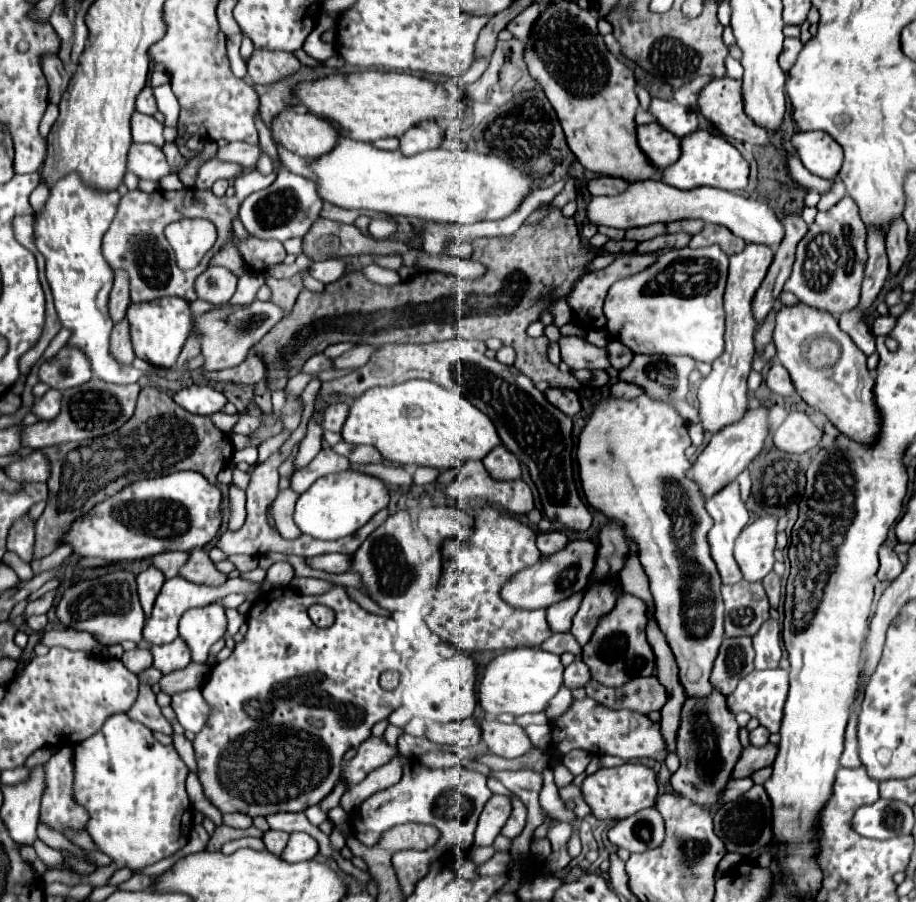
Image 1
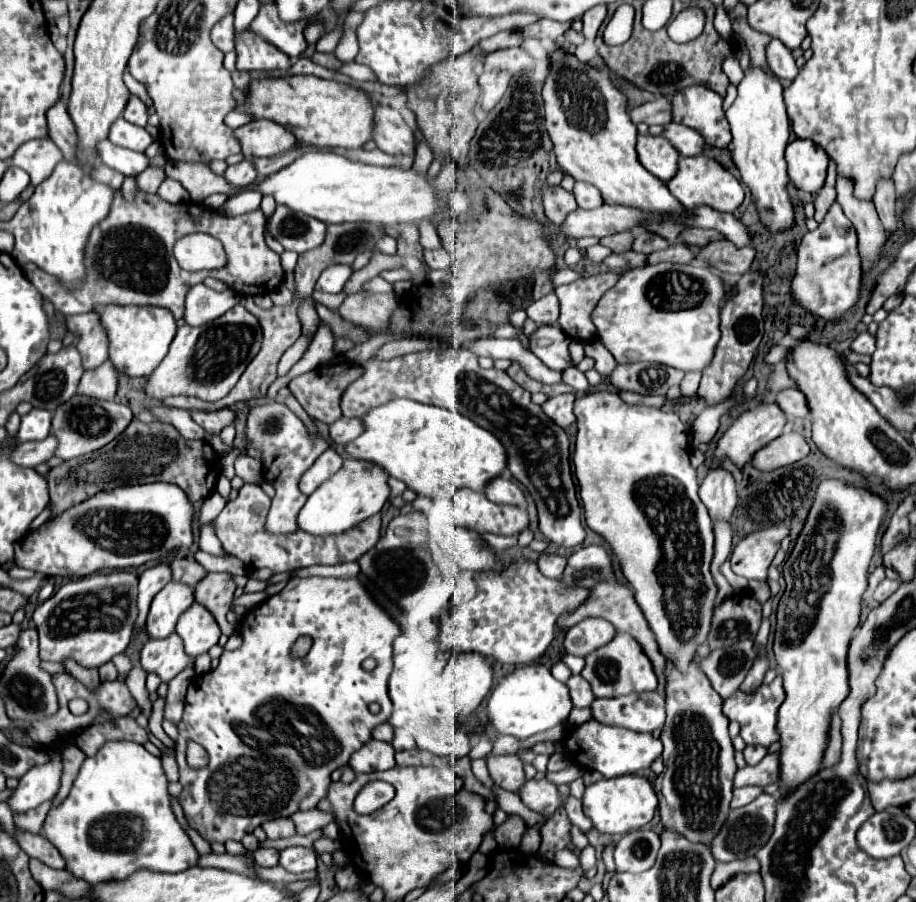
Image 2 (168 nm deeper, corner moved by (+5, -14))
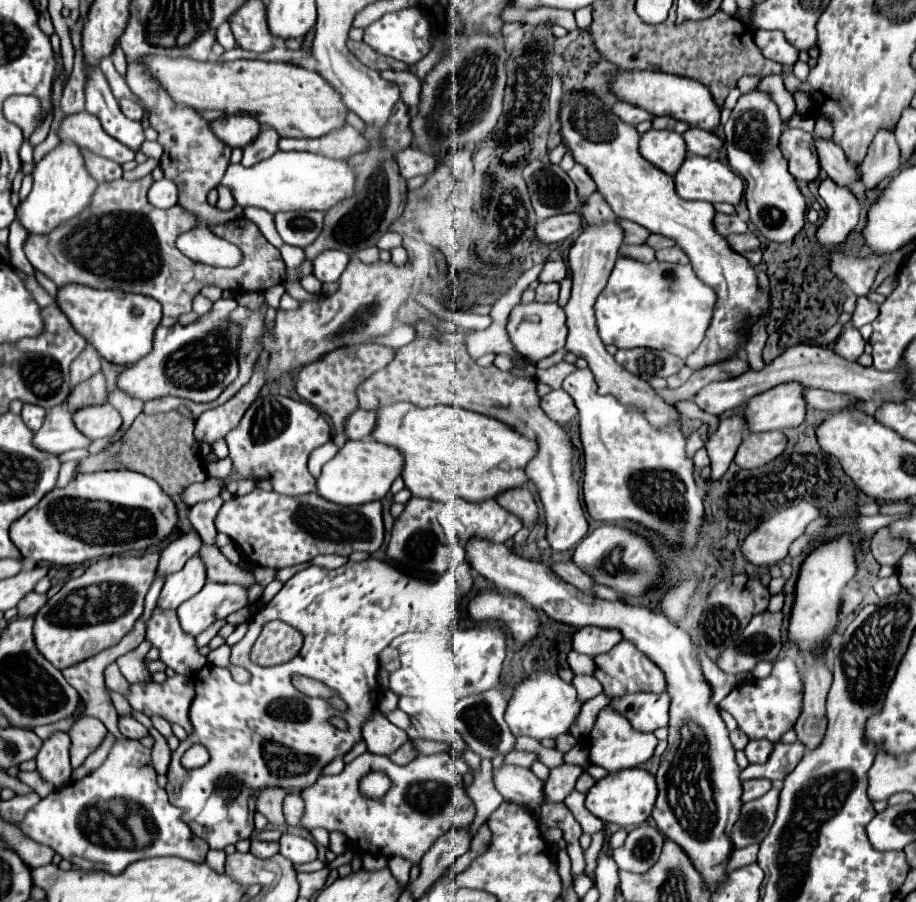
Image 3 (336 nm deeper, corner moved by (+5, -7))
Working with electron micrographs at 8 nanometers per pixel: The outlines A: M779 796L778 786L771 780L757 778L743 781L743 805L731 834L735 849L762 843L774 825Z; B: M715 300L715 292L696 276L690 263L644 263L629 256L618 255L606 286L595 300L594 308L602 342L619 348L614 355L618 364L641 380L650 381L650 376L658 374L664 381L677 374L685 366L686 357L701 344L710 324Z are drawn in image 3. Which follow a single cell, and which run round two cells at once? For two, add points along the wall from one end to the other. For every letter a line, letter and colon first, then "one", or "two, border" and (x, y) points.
A: two, border (775, 785), (760, 797), (743, 803)
B: two, border (619, 349), (629, 347), (665, 349), (679, 356), (684, 361)

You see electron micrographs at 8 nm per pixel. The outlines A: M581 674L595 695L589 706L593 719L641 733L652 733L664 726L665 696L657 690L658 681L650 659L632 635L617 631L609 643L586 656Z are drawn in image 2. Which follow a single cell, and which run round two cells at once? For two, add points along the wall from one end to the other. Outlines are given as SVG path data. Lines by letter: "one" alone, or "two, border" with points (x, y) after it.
A: two, border (656, 690), (632, 691), (620, 696), (595, 698)

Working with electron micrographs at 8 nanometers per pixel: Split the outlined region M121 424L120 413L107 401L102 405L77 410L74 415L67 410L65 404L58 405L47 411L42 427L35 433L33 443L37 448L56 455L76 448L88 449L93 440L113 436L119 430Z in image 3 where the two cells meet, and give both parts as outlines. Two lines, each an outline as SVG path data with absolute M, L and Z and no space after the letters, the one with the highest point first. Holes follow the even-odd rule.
M107 401L102 405L77 410L72 419L76 428L92 441L113 436L122 424L120 413Z
M65 404L54 406L45 416L42 427L33 438L37 448L56 455L80 448L89 448L92 439L82 434L74 425L74 419Z

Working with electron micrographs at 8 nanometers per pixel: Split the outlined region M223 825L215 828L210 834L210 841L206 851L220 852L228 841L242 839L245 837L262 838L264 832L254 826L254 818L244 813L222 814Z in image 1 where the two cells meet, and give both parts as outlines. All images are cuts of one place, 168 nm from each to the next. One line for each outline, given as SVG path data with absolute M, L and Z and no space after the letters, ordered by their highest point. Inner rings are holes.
M226 813L222 814L225 825L236 829L248 829L254 826L254 818L244 815L244 813Z
M220 825L215 828L215 832L210 834L210 841L207 845L206 851L220 852L221 848L228 841L242 839L245 837L262 838L264 832L251 826L248 829L236 829L228 827L228 825Z

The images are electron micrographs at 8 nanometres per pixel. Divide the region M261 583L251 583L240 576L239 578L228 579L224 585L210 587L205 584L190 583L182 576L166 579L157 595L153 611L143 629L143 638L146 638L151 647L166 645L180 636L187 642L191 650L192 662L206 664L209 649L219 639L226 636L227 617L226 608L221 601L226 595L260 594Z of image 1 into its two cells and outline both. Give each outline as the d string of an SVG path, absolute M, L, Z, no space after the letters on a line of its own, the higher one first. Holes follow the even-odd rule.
M177 576L172 579L166 579L161 586L161 591L157 595L154 603L153 611L149 620L146 620L146 625L143 629L143 638L146 638L151 647L166 645L171 643L179 636L178 623L181 616L189 609L202 608L205 605L210 605L213 602L221 602L226 595L242 594L244 596L251 594L260 594L261 583L251 583L247 579L240 576L239 578L228 579L224 585L219 587L210 587L205 584L190 583L182 576Z
M221 602L189 609L181 616L179 636L187 642L192 662L206 664L210 647L226 636L227 624L226 608Z

